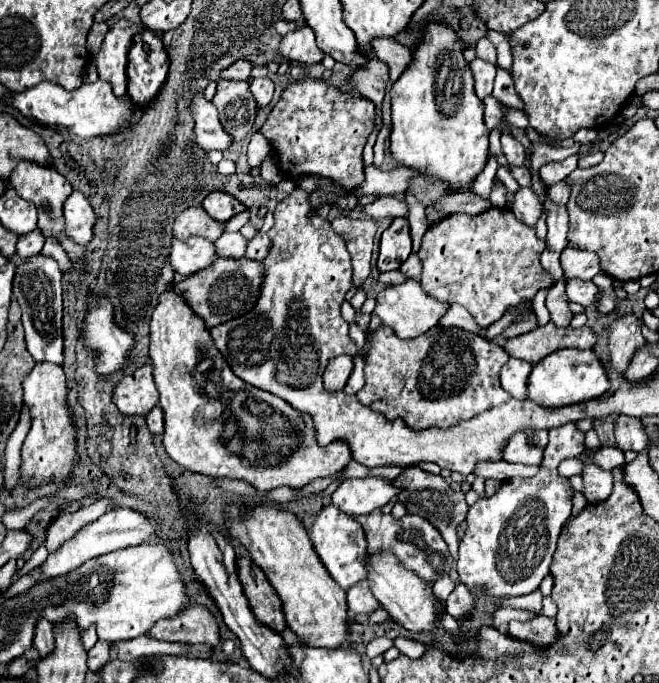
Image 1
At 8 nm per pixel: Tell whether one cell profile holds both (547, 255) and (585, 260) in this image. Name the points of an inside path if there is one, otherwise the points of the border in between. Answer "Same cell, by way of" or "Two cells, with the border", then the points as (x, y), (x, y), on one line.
Two cells, with the border (560, 252), (560, 264), (564, 273), (563, 277)

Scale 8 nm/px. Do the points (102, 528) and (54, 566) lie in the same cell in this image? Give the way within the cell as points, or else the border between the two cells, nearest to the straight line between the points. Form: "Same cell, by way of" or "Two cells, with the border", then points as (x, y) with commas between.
Same cell, by way of (89, 535)

